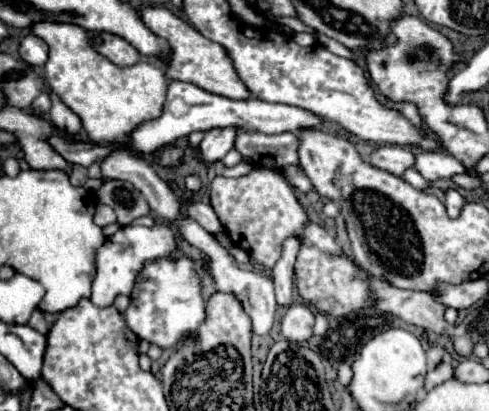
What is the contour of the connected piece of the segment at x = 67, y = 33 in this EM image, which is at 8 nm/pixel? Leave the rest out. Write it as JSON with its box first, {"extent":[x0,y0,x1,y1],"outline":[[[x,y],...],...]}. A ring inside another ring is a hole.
{"extent":[33,22,167,148],"outline":[[[41,22],[33,28],[33,34],[49,46],[49,60],[43,66],[49,88],[81,118],[83,130],[93,142],[127,148],[129,136],[139,124],[161,116],[167,92],[167,78],[161,66],[141,60],[133,66],[119,68],[97,54],[89,46],[85,30],[73,24]]]}

